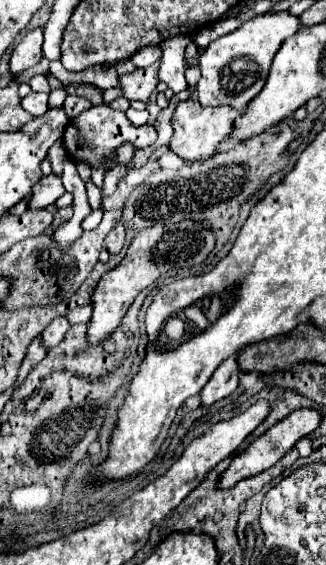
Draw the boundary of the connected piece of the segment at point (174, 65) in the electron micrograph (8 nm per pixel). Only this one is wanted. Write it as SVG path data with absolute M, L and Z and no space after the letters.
M172 36L170 40L164 40L162 46L162 60L160 60L160 82L168 84L172 92L182 92L188 88L184 70L186 70L186 60L184 60L184 48L190 42L188 36Z

